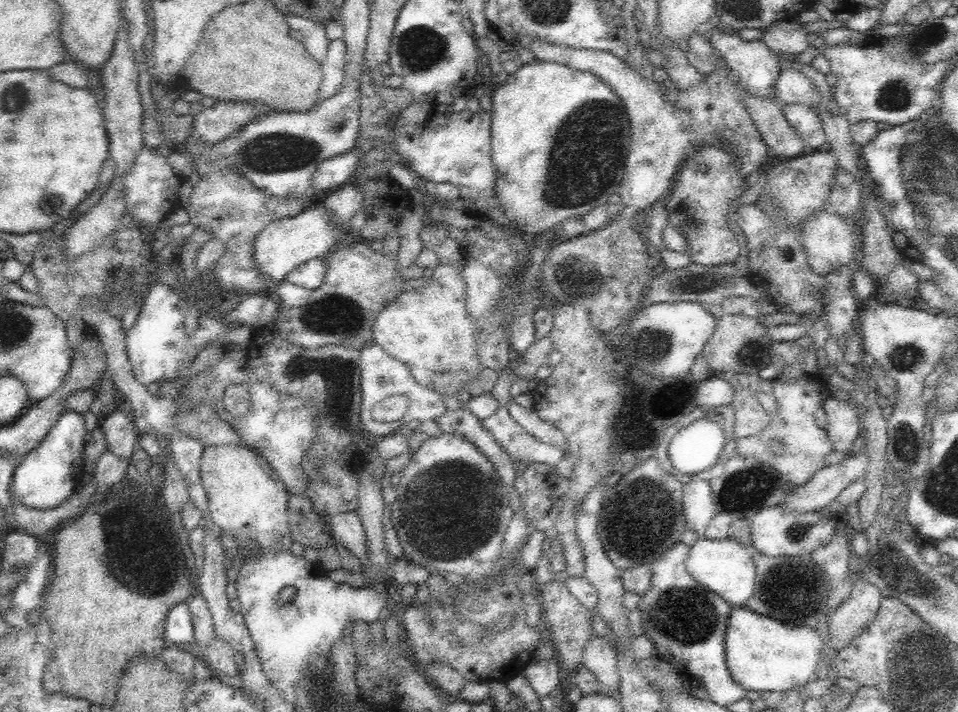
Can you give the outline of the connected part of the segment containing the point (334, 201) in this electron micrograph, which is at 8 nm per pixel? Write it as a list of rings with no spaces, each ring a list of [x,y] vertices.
[[[354,183],[342,184],[338,189],[334,189],[332,194],[326,196],[324,206],[334,222],[348,225],[354,213],[362,208],[364,197],[363,192]]]

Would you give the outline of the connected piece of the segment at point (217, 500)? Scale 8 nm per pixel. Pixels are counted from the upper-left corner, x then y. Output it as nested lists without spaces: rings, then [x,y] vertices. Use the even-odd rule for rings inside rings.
[[[240,442],[210,445],[204,447],[200,468],[212,520],[222,534],[233,536],[235,542],[240,542],[236,544],[240,550],[238,554],[242,554],[242,546],[248,547],[252,540],[262,552],[290,551],[294,540],[287,516],[289,492],[264,456]]]

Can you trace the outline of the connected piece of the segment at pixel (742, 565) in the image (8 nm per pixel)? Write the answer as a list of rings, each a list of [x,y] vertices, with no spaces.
[[[701,536],[694,546],[690,547],[686,569],[698,584],[715,592],[732,606],[746,604],[754,592],[756,565],[752,561],[751,552],[749,547],[733,538],[710,540]]]

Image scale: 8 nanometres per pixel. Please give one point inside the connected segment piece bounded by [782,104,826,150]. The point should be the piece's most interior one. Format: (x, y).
(802, 117)

